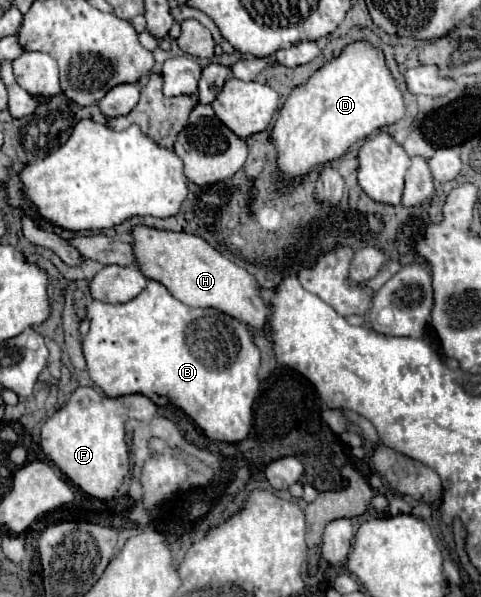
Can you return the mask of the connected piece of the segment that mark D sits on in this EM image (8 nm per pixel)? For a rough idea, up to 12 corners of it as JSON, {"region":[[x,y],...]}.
{"region":[[358,39],[288,95],[272,131],[288,177],[406,113]]}

